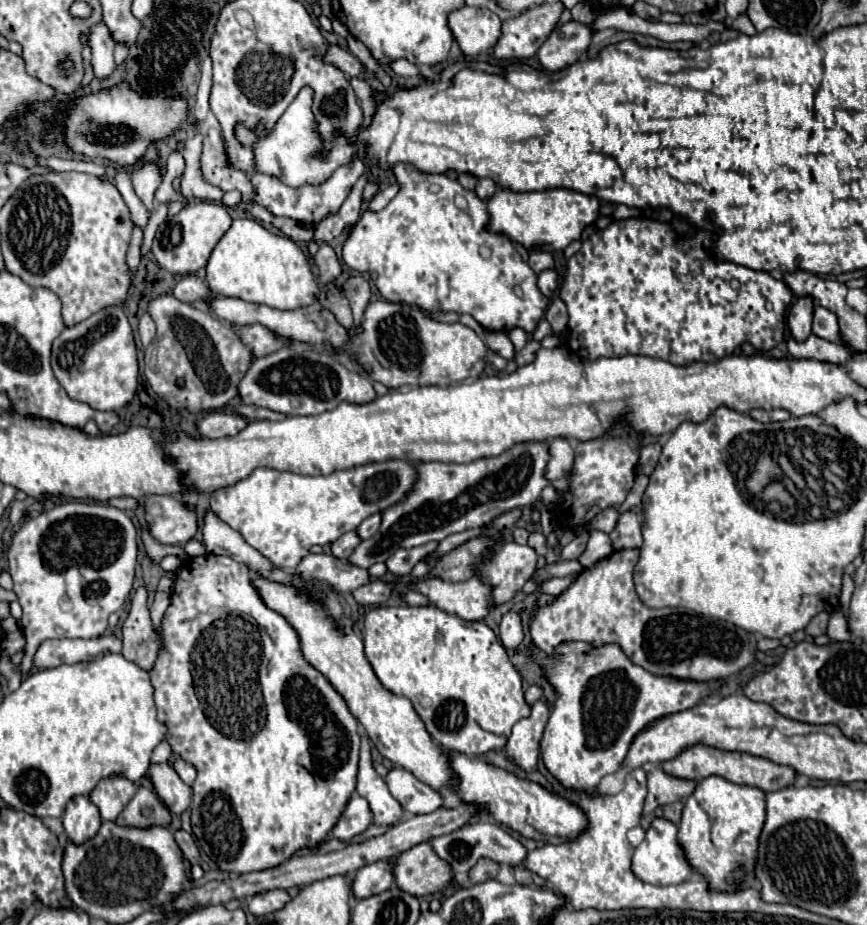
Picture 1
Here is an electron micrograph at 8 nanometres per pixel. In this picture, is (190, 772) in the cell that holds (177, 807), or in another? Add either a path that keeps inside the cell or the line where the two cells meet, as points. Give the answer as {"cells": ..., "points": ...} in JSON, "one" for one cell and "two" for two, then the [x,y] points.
{"cells":"two","points":[[171,763],[180,779],[186,785],[191,786]]}

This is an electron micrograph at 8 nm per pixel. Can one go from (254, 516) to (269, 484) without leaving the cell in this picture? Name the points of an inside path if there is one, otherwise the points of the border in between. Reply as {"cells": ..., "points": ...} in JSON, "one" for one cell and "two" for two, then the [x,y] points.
{"cells":"one","points":[[252,510]]}

